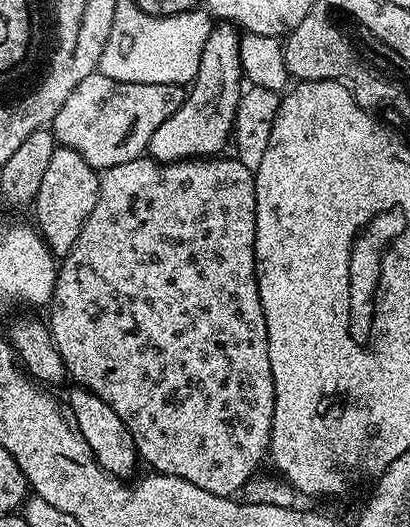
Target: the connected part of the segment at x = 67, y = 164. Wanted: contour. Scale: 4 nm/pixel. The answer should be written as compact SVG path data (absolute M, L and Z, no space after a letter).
M58 147L54 155L50 155L50 167L46 167L42 183L38 183L38 195L34 202L34 225L39 229L40 236L53 257L62 259L72 250L78 235L82 235L82 227L90 211L94 211L99 190L100 173L92 169L90 163L86 163L86 159L78 155L78 151Z

